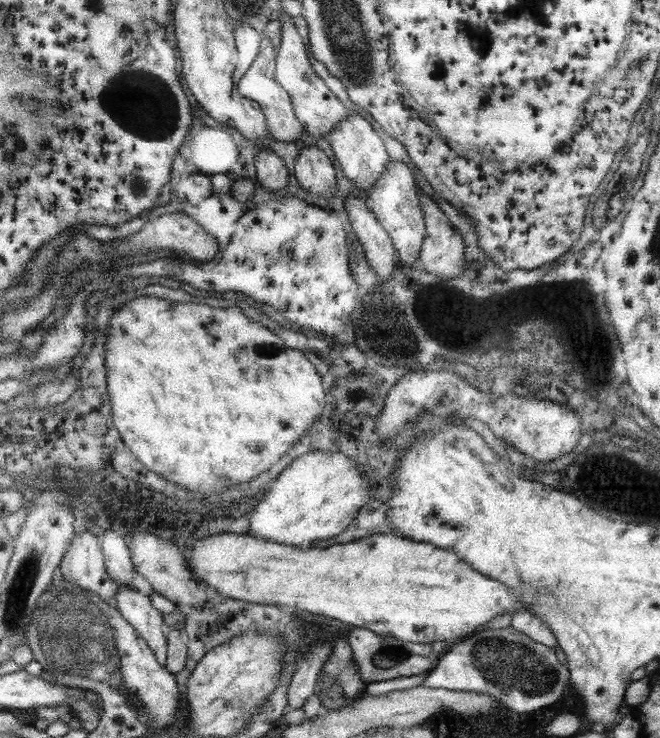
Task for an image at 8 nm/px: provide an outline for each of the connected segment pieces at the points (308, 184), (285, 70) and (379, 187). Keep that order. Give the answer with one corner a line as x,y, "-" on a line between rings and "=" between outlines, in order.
306,146
297,154
295,170
292,174
297,178
305,191
332,197
336,190
336,173
329,156
318,147
=
281,14
283,32
281,34
280,45
277,49
277,70
276,81
288,91
292,98
293,109
297,118
310,136
316,138
328,138
329,132
334,125
342,122
347,115
348,109
342,102
328,89
328,86
316,75
308,58
309,49
304,44
303,38
296,30
294,22
286,14
=
389,158
386,170
381,174
376,185
368,190
368,200
371,209
377,216
378,222
393,240
396,250
396,259
404,265
413,266
418,261
421,246
426,234
423,210
417,195
415,174
410,167
399,160

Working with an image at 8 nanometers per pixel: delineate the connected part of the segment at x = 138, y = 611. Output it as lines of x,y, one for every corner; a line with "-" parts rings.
120,585
112,602
126,622
149,643
156,661
165,668
166,634
162,630
164,620
152,599
136,587

